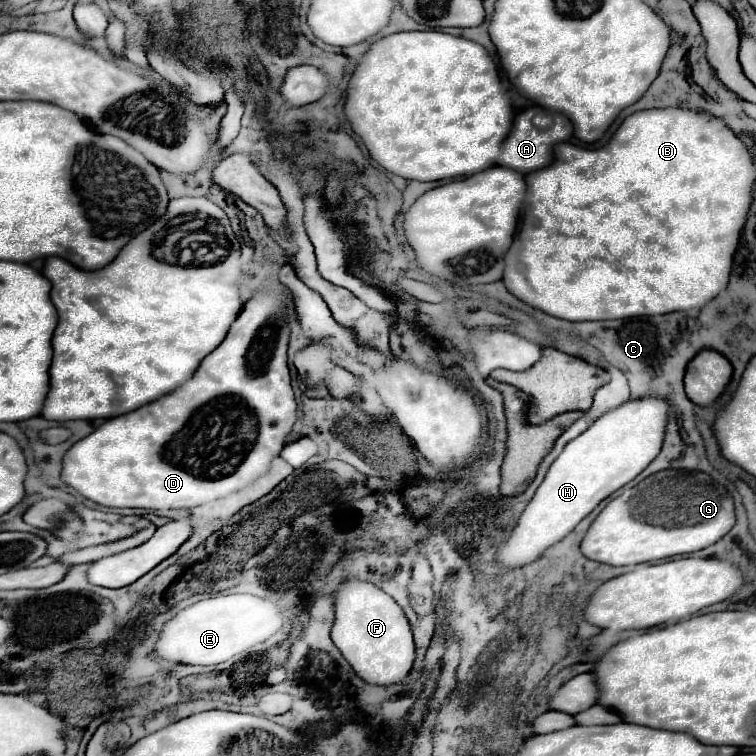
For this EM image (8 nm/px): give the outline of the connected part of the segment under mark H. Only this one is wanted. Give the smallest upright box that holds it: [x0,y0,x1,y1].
[498,398,666,570]

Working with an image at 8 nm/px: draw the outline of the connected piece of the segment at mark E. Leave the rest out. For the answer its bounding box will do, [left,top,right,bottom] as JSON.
[154,594,284,666]

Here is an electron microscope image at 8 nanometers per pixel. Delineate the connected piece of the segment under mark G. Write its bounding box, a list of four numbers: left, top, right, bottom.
[580,470,734,566]

